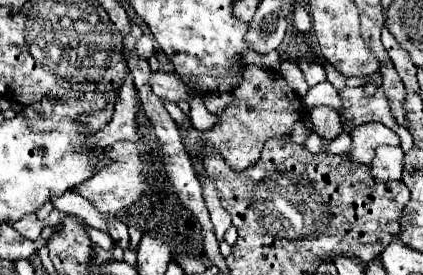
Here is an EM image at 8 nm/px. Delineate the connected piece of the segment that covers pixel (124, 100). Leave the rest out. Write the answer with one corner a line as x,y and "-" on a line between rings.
127,73
121,89
119,89
119,105
115,107
113,119
107,123
103,131
97,131
93,137
93,147
111,147
117,141
129,139
137,141
139,125
137,125
137,111
139,111
139,99
137,99
137,87
133,83
133,75

